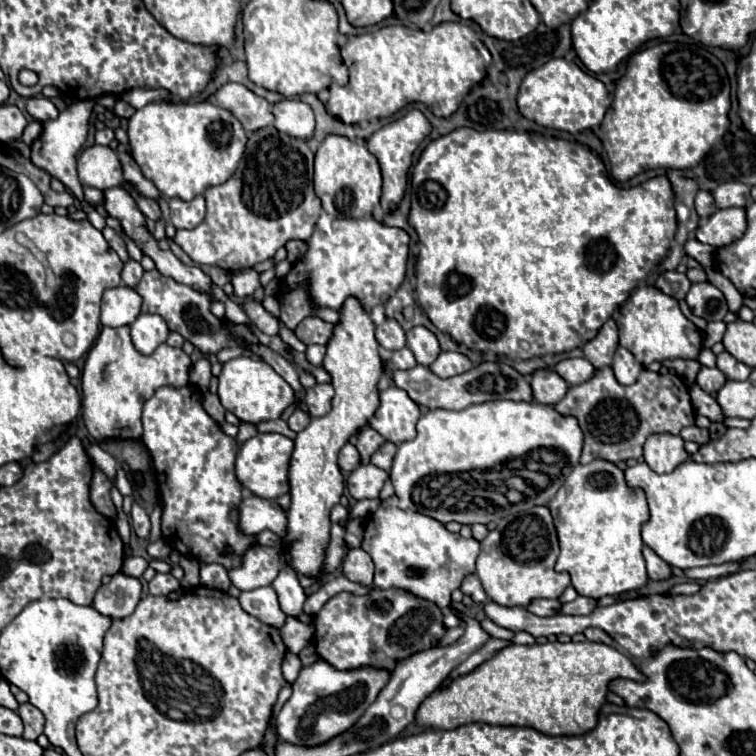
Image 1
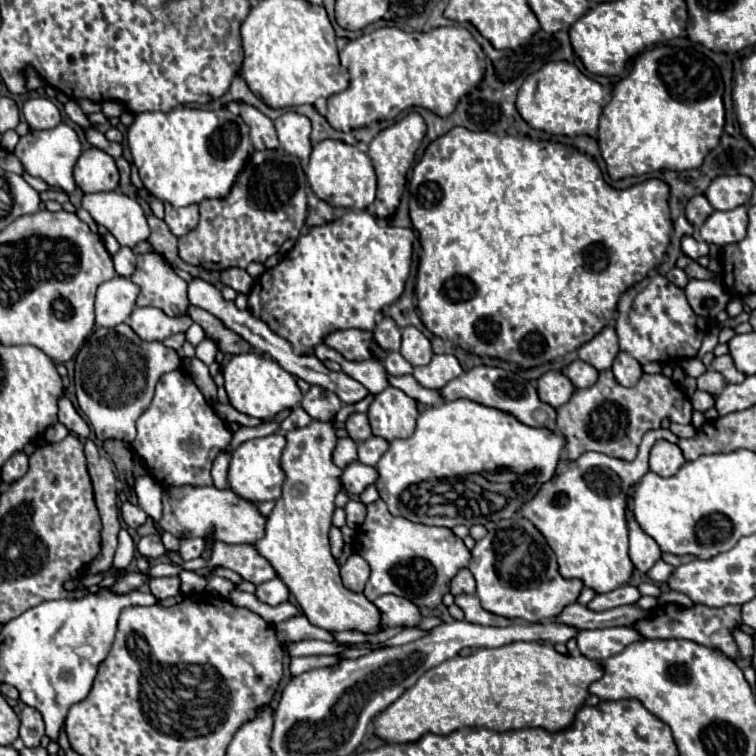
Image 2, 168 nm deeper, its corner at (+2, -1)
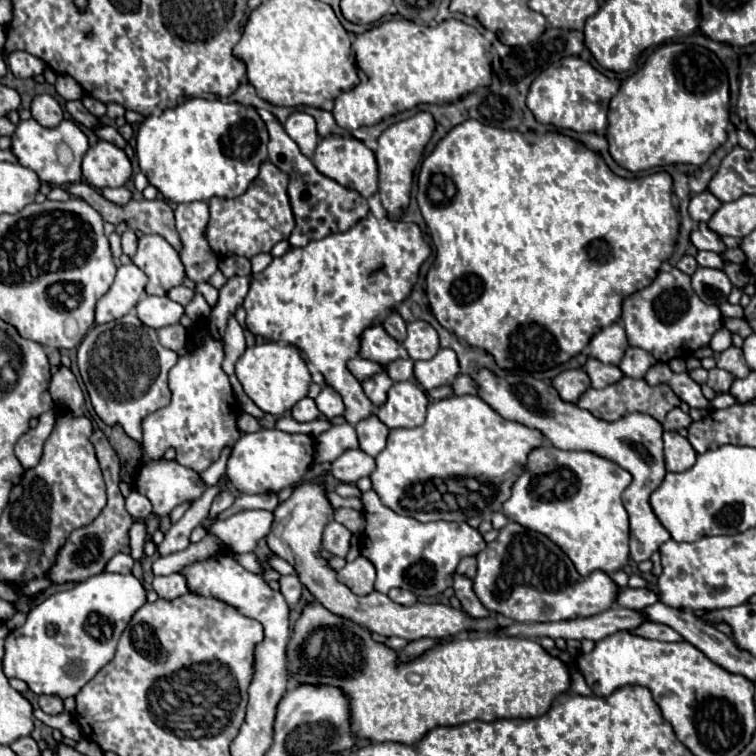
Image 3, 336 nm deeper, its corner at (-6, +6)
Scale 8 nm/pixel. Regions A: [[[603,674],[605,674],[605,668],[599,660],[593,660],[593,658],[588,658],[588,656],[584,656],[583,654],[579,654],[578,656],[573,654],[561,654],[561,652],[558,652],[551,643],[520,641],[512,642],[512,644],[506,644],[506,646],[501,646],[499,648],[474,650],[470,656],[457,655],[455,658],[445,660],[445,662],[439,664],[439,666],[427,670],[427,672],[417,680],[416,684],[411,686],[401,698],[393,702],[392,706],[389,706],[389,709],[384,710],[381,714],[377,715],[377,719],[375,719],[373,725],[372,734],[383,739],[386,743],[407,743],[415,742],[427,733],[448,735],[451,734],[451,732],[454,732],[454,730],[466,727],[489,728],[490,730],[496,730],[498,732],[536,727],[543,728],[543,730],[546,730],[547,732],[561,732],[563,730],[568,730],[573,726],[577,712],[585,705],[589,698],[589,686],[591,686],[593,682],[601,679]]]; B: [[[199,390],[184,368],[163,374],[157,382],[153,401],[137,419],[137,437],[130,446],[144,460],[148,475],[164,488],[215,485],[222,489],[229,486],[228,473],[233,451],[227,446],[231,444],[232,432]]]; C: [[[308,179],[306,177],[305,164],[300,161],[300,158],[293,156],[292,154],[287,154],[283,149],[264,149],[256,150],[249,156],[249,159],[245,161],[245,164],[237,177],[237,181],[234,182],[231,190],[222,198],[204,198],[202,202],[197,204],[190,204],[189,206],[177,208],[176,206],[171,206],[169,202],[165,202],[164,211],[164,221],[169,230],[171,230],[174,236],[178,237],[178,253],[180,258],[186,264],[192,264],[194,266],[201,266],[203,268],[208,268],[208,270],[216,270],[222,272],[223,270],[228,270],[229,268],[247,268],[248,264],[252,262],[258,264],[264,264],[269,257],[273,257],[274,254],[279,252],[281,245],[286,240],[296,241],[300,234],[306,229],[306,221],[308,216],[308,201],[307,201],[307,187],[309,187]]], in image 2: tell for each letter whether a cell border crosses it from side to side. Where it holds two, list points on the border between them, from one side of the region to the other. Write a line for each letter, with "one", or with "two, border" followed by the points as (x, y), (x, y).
A: one
B: two, border (226, 449), (222, 450), (212, 463), (210, 476), (213, 484)
C: two, border (198, 204), (199, 219), (197, 225), (178, 237)

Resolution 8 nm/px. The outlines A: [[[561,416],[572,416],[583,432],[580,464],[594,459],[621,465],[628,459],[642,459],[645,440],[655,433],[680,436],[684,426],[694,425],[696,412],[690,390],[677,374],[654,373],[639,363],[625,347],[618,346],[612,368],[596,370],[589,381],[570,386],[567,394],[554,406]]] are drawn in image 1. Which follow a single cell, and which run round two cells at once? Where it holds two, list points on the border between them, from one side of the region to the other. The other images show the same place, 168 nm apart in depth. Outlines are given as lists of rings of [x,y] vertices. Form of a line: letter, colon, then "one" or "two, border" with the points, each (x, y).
A: two, border (612, 368), (614, 376), (625, 385), (632, 383), (643, 368)

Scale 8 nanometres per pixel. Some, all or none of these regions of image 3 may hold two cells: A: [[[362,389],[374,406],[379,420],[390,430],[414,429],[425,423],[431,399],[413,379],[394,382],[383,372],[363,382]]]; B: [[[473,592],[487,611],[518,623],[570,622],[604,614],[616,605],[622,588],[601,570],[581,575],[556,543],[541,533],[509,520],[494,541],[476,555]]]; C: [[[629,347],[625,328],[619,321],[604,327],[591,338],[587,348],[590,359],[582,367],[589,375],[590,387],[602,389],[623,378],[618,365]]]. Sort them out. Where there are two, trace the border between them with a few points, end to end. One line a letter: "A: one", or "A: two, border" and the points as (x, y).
A: two, border (394, 382), (387, 391), (385, 401), (375, 409)
B: one
C: two, border (590, 357), (592, 356), (617, 366)

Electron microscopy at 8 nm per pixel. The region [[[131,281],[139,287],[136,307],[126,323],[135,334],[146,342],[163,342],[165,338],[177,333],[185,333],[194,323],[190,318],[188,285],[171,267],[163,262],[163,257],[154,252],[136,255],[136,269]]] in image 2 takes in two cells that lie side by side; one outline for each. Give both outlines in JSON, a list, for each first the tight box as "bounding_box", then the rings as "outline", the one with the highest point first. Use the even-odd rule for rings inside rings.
[{"bounding_box":[131,252,189,317],"outline":[[[154,252],[136,255],[136,269],[131,281],[139,287],[136,307],[154,307],[170,317],[184,317],[189,314],[188,285],[171,267],[163,262],[163,257]]]},{"bounding_box":[126,307,194,342],"outline":[[[135,307],[126,323],[146,342],[163,342],[177,333],[185,333],[194,323],[189,315],[170,317],[154,307]]]}]

